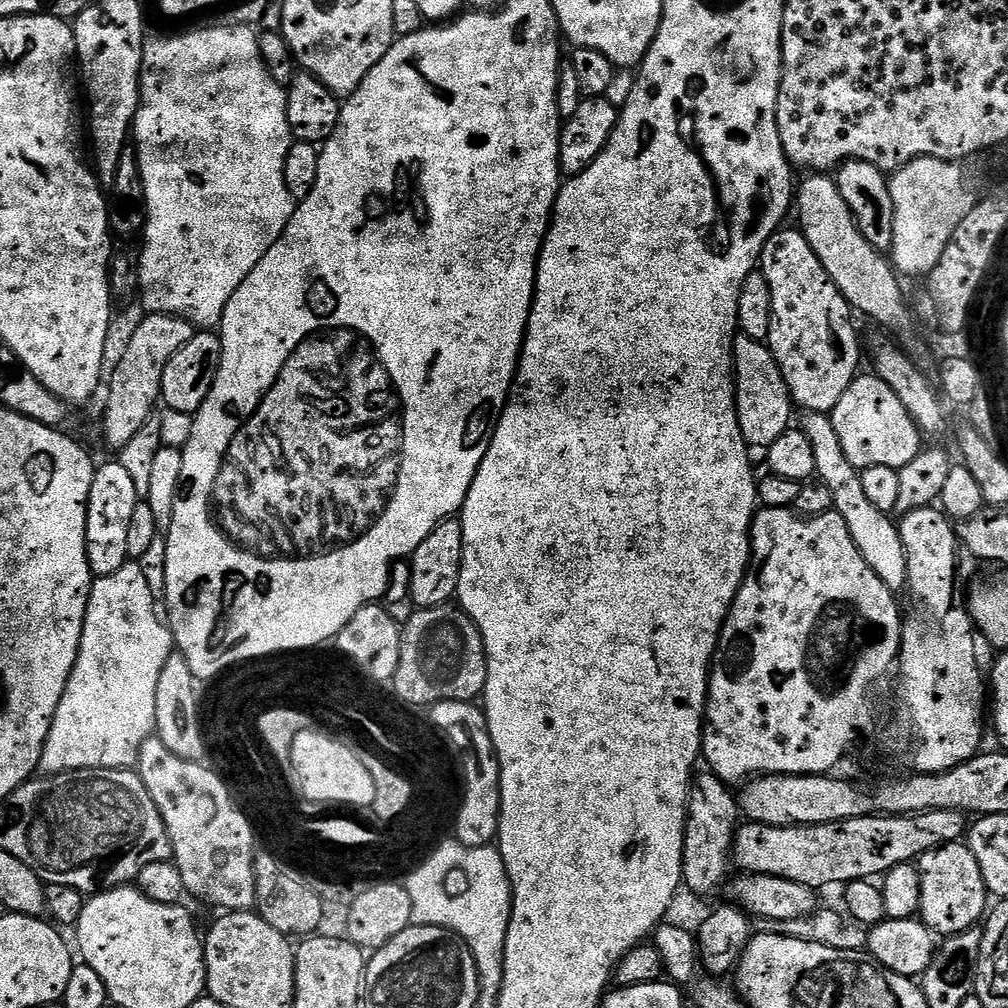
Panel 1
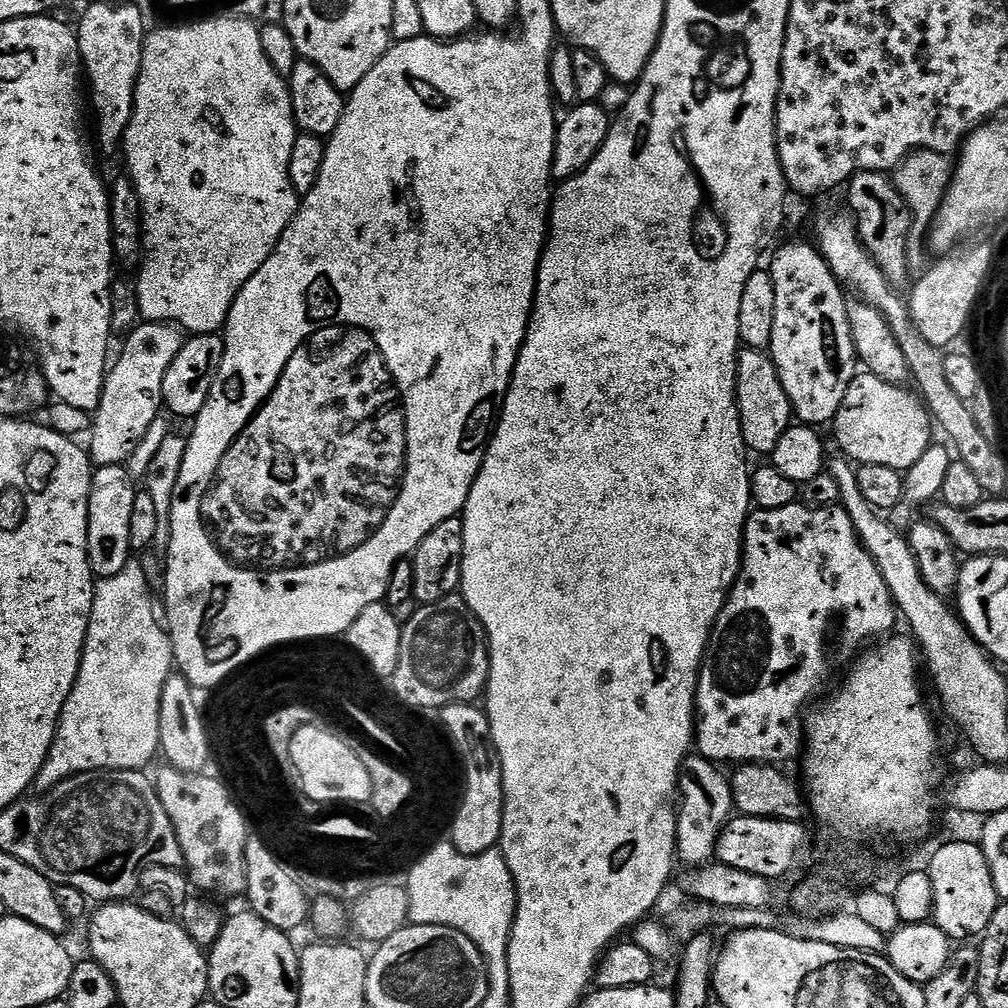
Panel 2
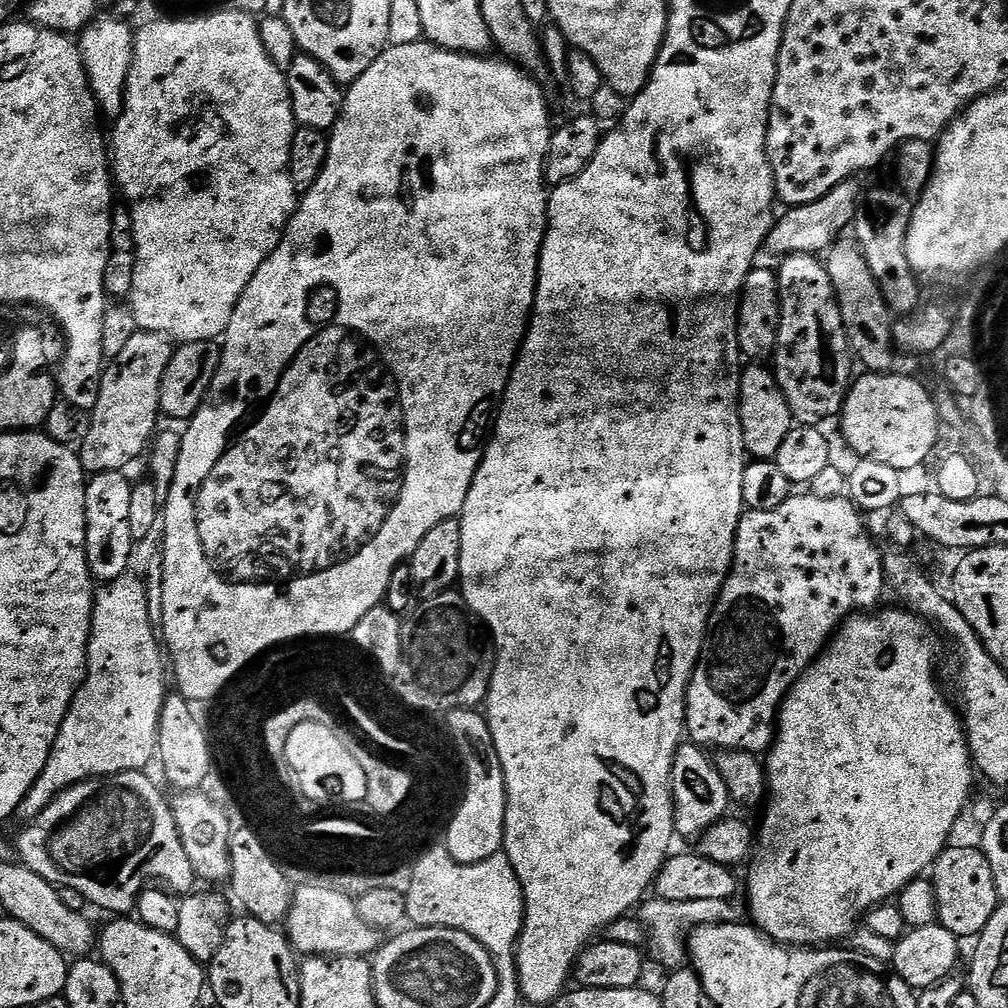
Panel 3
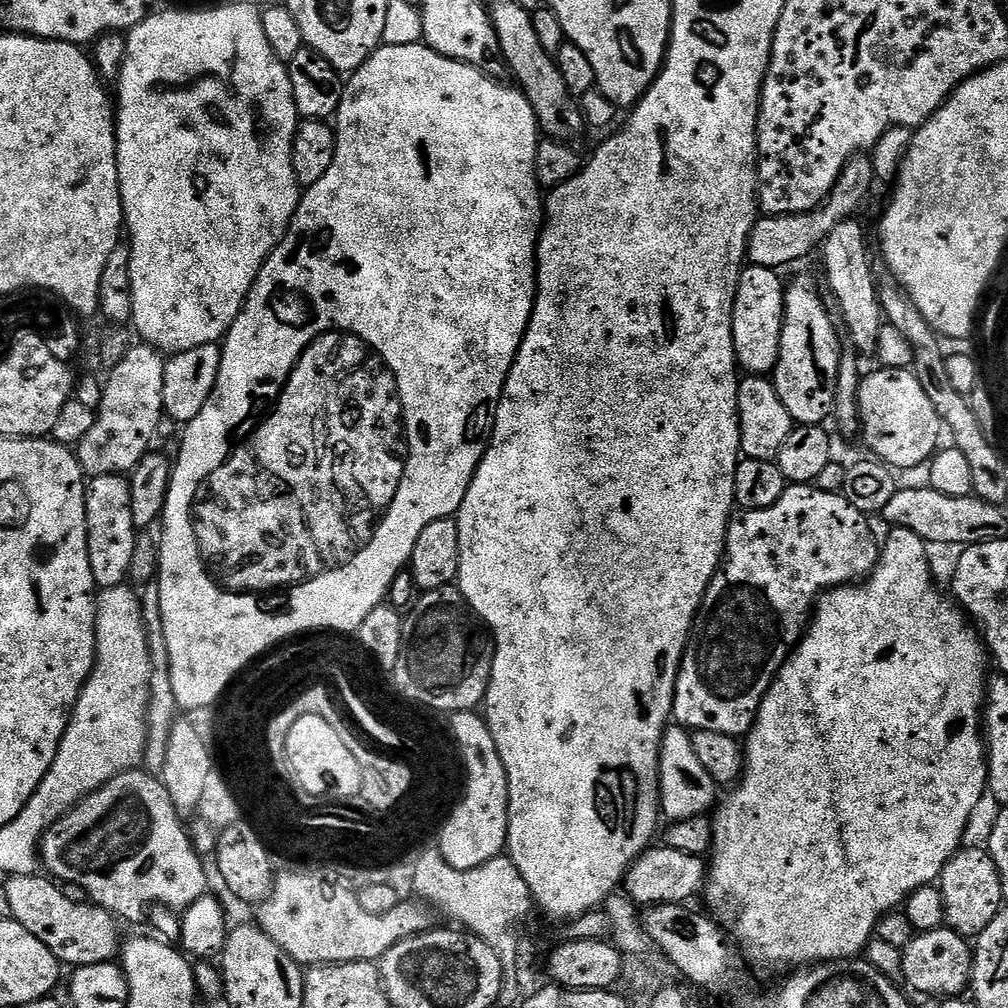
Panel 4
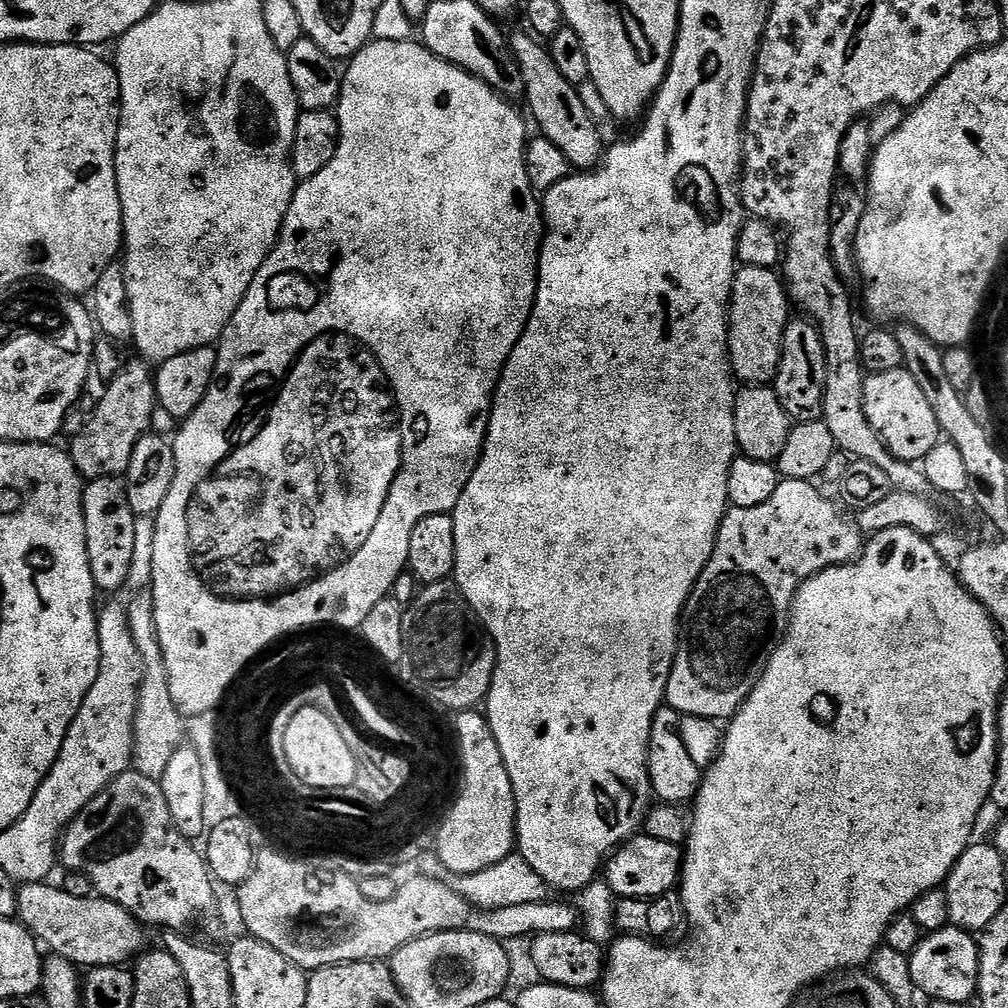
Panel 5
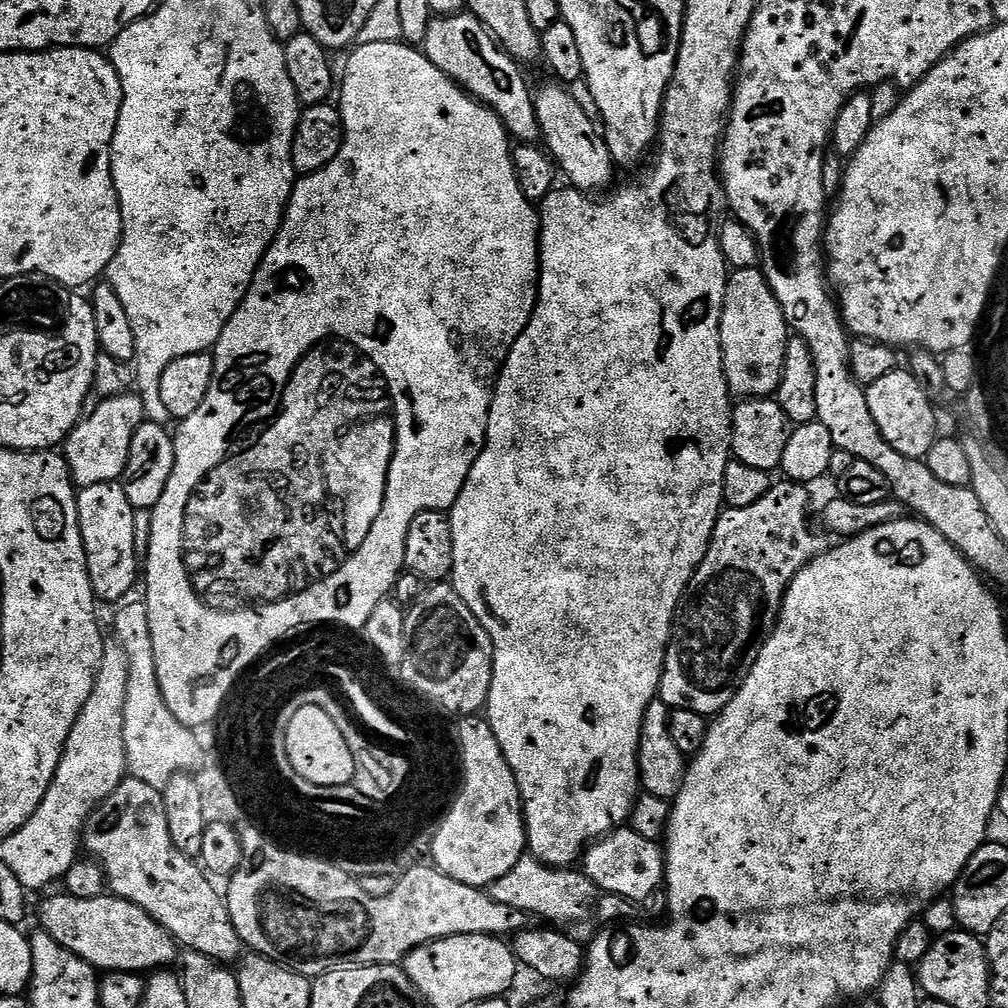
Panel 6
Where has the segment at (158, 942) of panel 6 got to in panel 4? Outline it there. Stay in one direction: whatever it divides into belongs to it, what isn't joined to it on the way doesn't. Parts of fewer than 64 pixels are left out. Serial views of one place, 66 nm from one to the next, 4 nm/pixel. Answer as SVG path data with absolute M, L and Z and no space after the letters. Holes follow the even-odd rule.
M47 875L9 876L3 881L10 901L11 919L18 921L38 942L42 942L60 959L61 965L94 966L98 962L115 961L122 948L122 935L116 929L117 917L95 904L75 904L66 898L63 887Z

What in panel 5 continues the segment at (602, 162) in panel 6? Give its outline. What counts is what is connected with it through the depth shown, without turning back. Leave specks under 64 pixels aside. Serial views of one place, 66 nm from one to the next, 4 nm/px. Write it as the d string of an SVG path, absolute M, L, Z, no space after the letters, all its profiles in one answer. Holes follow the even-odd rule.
M527 31L510 36L510 51L520 68L524 83L523 99L528 100L528 108L540 127L537 128L539 135L554 142L554 146L566 154L573 169L591 170L597 167L606 151L606 144L600 141L597 121L582 104L577 85L566 82L566 78L558 74L558 66L554 66L554 58L548 53L547 47Z

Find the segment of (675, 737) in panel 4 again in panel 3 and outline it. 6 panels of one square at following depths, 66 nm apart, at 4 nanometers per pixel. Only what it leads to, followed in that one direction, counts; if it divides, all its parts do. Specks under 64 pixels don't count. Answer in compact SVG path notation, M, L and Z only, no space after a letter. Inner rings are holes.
M682 742L674 754L672 803L676 806L676 836L680 838L699 838L710 825L725 819L724 811L730 808L726 782L722 782L713 757L699 744Z

